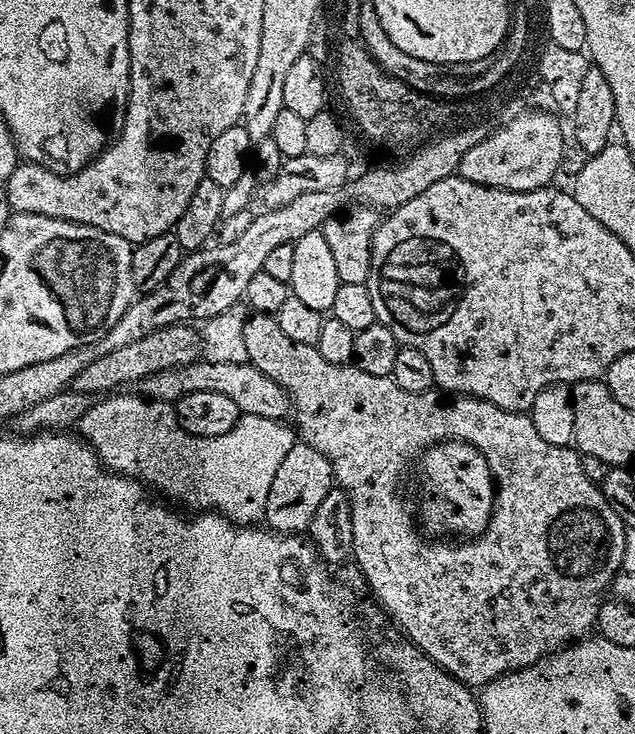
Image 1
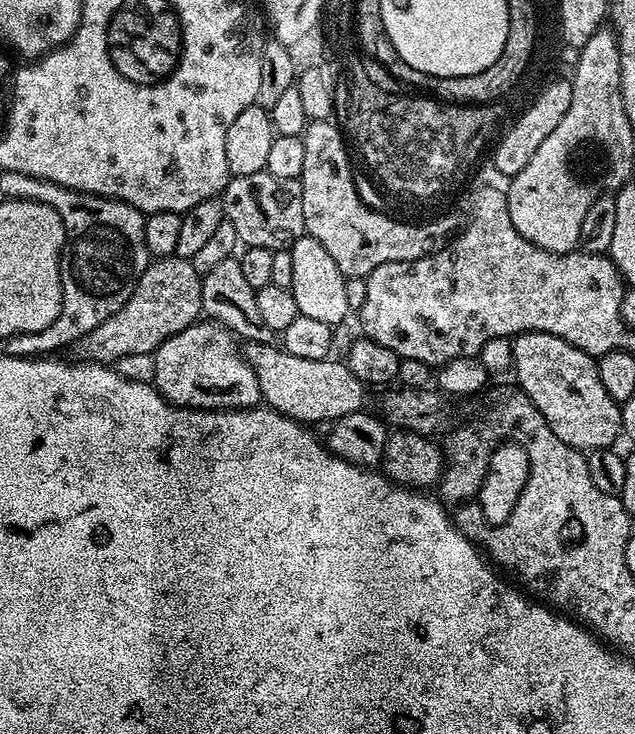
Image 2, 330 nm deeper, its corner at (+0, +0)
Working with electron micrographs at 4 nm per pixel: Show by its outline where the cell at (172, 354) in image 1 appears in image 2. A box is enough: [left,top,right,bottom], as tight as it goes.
[242,342,366,426]

